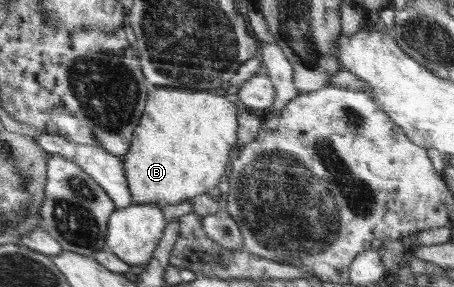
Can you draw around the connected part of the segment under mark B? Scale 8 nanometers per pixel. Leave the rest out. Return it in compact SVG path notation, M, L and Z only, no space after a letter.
M183 88L150 89L129 150L121 157L132 200L137 204L178 204L194 196L207 194L217 186L219 178L229 172L229 151L240 146L237 140L237 119L241 109L243 107L225 99L223 93L214 90L191 92Z

